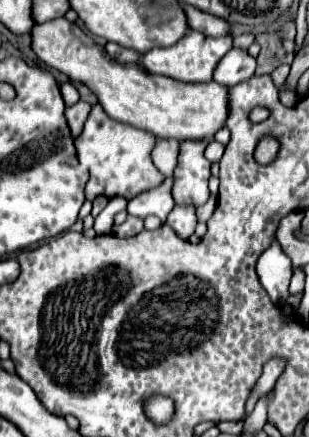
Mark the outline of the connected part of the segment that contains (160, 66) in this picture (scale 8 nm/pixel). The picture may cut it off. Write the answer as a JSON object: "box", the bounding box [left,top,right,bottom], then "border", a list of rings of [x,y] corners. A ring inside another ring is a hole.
{"box":[141,31,231,83],"border":[[[191,31],[187,33],[179,43],[175,43],[173,47],[155,47],[147,53],[147,57],[141,59],[143,67],[153,73],[153,75],[165,75],[171,79],[179,79],[183,83],[207,83],[213,79],[213,71],[215,65],[223,59],[223,55],[231,49],[231,37],[205,37],[199,31]]]}

